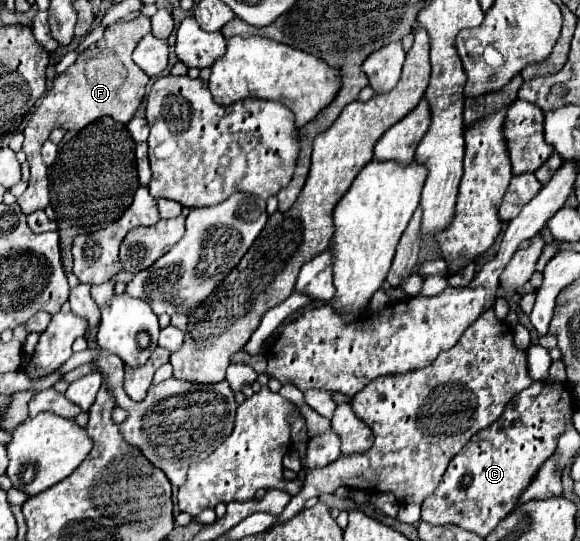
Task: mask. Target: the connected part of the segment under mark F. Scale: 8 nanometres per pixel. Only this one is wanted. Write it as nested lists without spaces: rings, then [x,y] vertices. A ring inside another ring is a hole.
[[[138,16],[130,22],[114,22],[106,28],[104,36],[96,44],[86,48],[66,72],[56,74],[52,90],[42,98],[40,106],[36,108],[36,112],[32,114],[30,122],[24,128],[22,150],[28,156],[30,182],[28,190],[18,198],[18,204],[26,214],[44,210],[50,204],[48,168],[42,160],[41,148],[54,128],[78,132],[80,128],[92,124],[102,116],[112,116],[122,124],[134,118],[146,94],[148,74],[140,66],[136,66],[136,62],[132,60],[132,52],[138,40],[148,32],[150,32],[150,18],[146,16]],[[120,64],[124,64],[124,72],[120,72]]]

